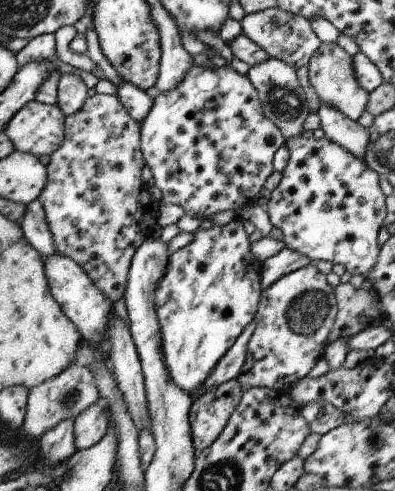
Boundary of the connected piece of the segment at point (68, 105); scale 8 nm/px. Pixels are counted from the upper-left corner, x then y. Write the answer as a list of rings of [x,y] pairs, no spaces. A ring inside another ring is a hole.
[[[77,72],[61,74],[55,104],[60,107],[65,117],[80,110],[87,99],[87,90],[90,85],[91,81]]]

